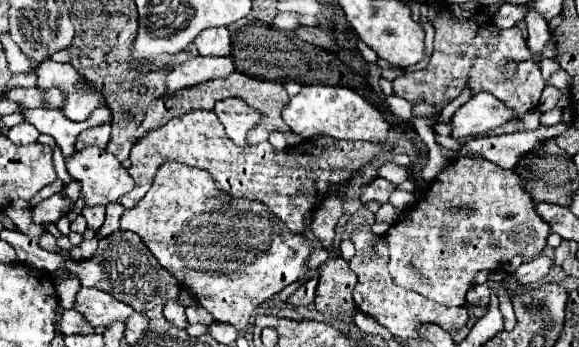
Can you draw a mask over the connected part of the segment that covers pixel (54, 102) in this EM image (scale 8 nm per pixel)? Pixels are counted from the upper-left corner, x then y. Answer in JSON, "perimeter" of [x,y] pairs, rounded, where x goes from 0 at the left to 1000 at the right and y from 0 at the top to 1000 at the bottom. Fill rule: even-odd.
{"perimeter":[[[67,251],[67,262],[78,274],[78,297],[85,314],[102,314],[105,303],[112,303],[112,274],[105,274],[105,262],[98,262],[98,251],[88,251],[88,256]]]}

